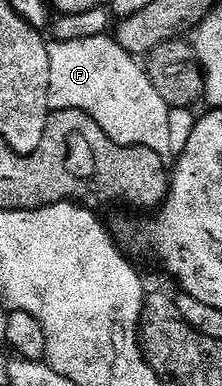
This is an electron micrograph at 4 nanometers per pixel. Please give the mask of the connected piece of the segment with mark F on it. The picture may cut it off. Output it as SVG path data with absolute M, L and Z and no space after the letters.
M115 36L76 37L73 41L49 44L52 79L48 93L53 110L77 109L93 118L117 147L137 145L168 153L172 149L173 110L158 95L147 68L126 52Z

